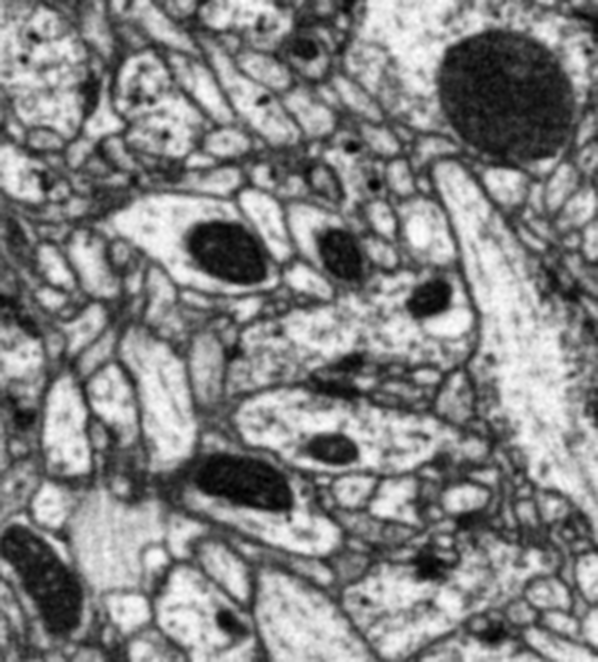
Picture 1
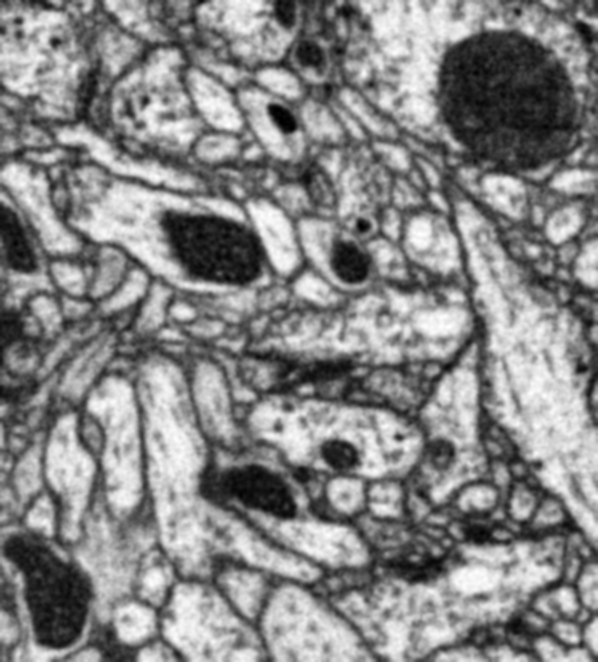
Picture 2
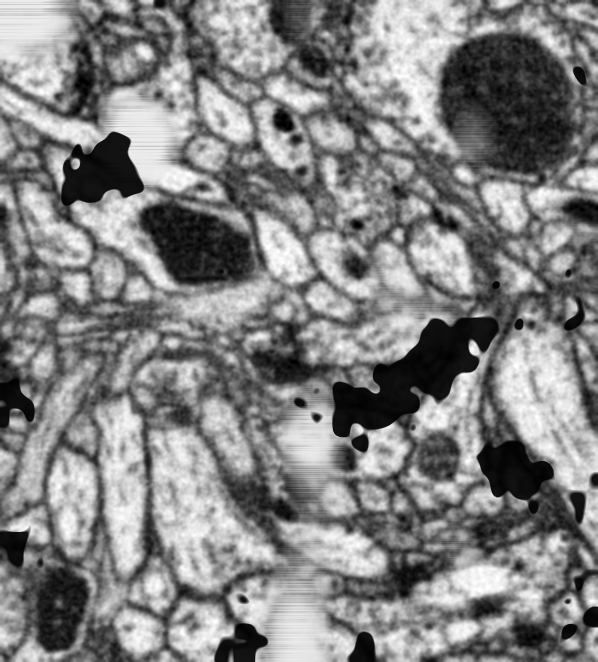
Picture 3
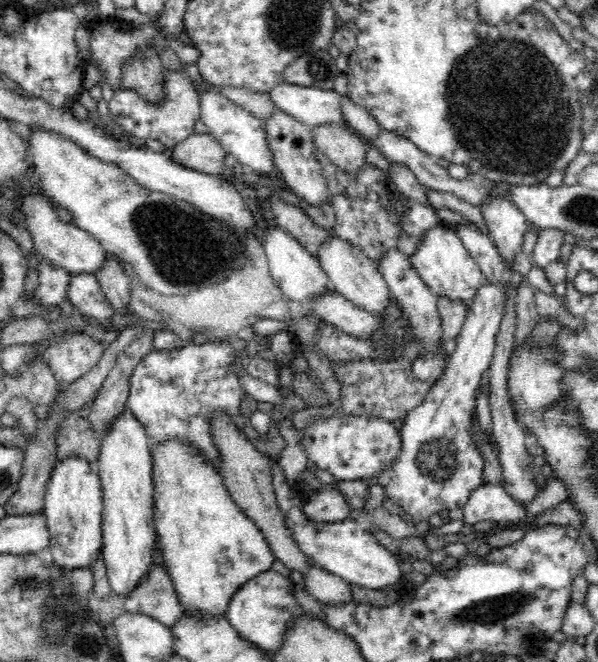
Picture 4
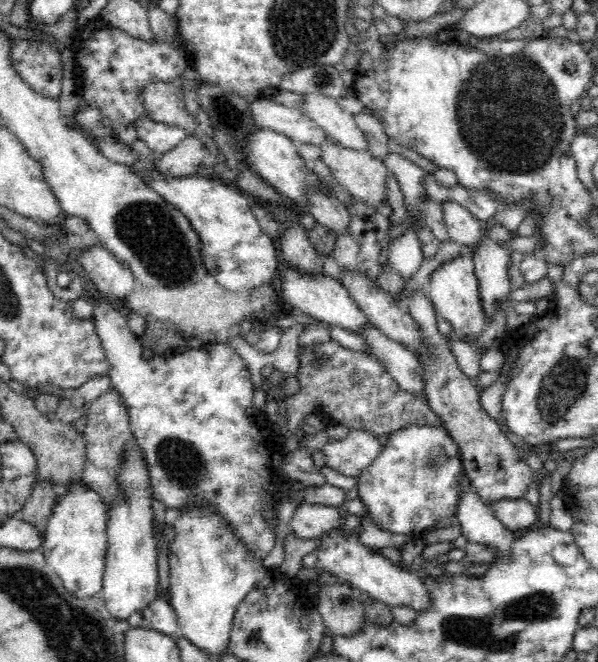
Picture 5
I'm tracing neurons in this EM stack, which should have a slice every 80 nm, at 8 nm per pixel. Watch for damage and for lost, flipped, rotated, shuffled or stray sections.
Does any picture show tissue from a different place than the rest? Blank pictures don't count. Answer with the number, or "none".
none

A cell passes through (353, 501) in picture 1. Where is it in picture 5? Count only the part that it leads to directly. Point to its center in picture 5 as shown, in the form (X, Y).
(310, 521)

